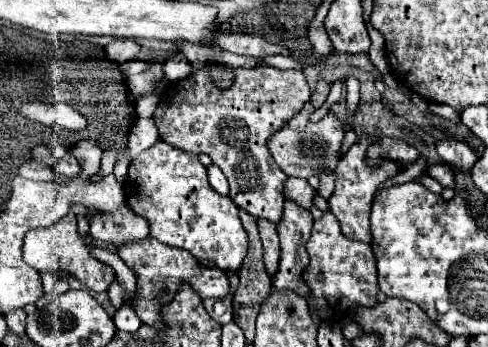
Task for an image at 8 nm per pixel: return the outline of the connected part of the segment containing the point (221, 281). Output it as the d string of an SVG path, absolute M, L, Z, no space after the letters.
M153 237L141 239L137 245L115 245L119 259L137 273L137 317L141 317L141 323L153 327L153 329L167 329L167 323L163 319L163 307L173 301L177 295L177 289L181 289L183 283L191 285L193 291L201 299L209 297L225 297L229 293L229 281L227 275L217 267L201 265L193 259L191 253L185 253L183 249L175 249L169 245L159 243Z

